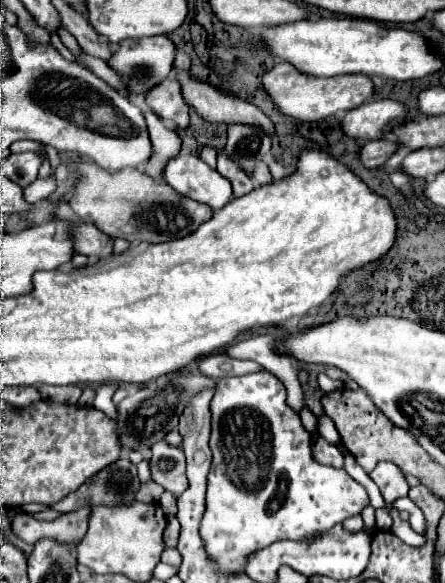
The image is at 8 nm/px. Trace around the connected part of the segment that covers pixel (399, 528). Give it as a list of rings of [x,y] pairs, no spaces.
[[[391,511],[391,517],[393,517],[393,533],[399,535],[399,539],[403,539],[405,543],[409,545],[415,545],[415,547],[421,547],[427,543],[427,537],[425,535],[415,535],[415,531],[411,529],[411,525],[407,521],[401,521],[397,511]]]

